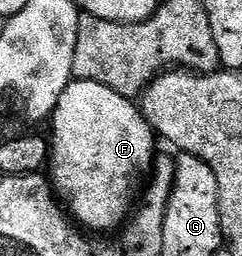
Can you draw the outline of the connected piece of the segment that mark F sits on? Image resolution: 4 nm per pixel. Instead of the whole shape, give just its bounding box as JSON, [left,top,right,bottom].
[51,79,155,230]

